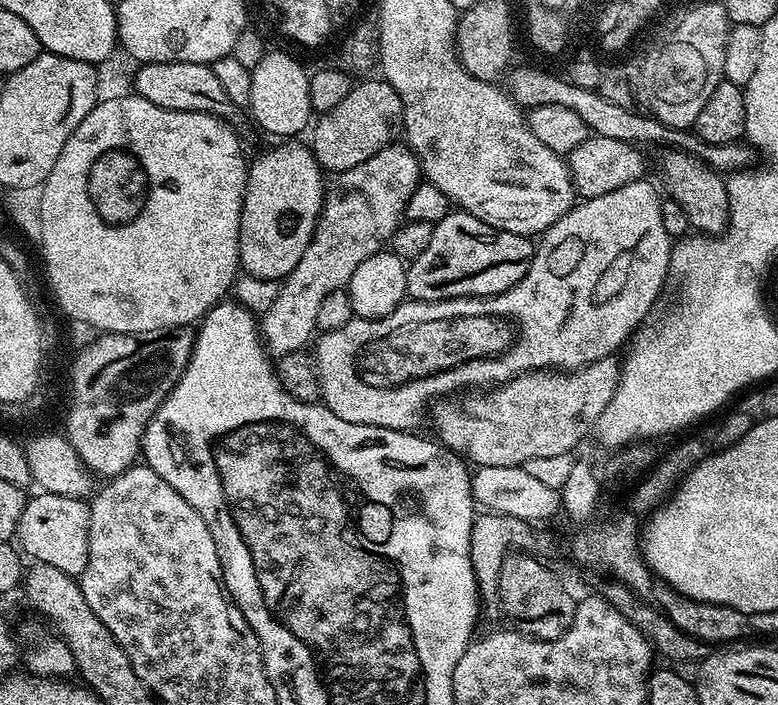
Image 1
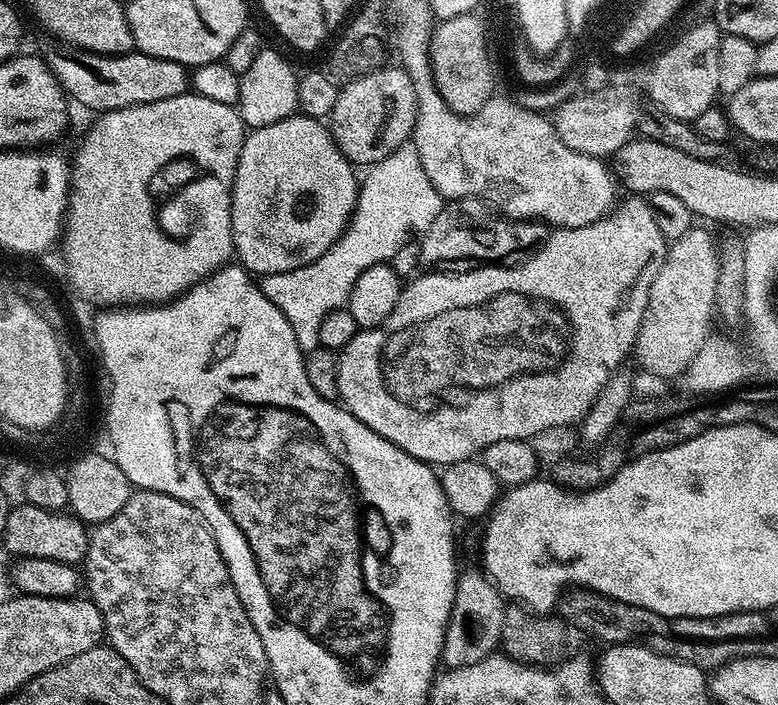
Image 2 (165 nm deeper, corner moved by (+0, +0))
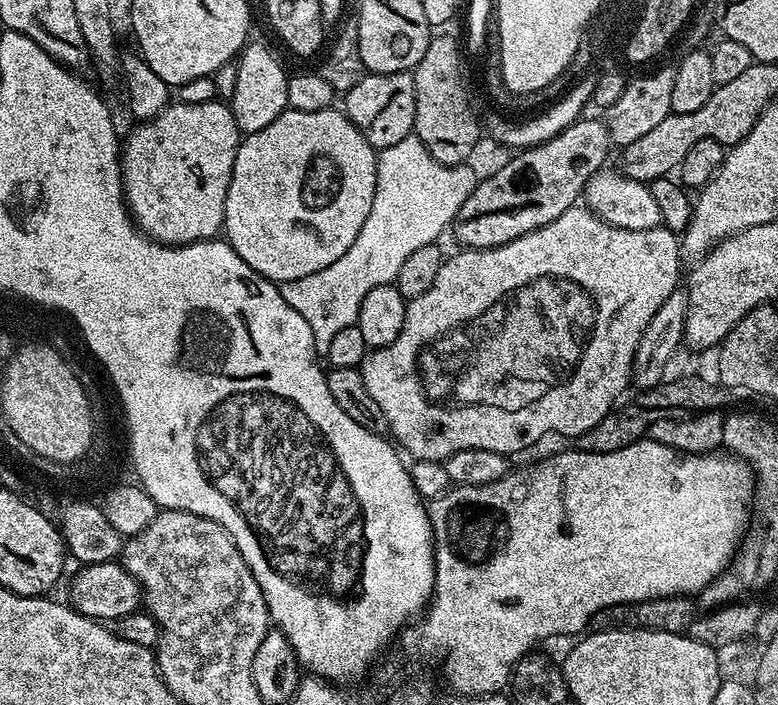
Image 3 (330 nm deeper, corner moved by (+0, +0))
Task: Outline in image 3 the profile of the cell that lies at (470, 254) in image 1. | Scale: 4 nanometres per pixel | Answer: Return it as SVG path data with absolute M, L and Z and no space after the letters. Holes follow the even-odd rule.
M577 119L549 141L517 151L502 170L481 179L451 225L457 245L497 248L566 214L583 197L589 178L607 165L608 148L613 147L607 123L586 119Z

